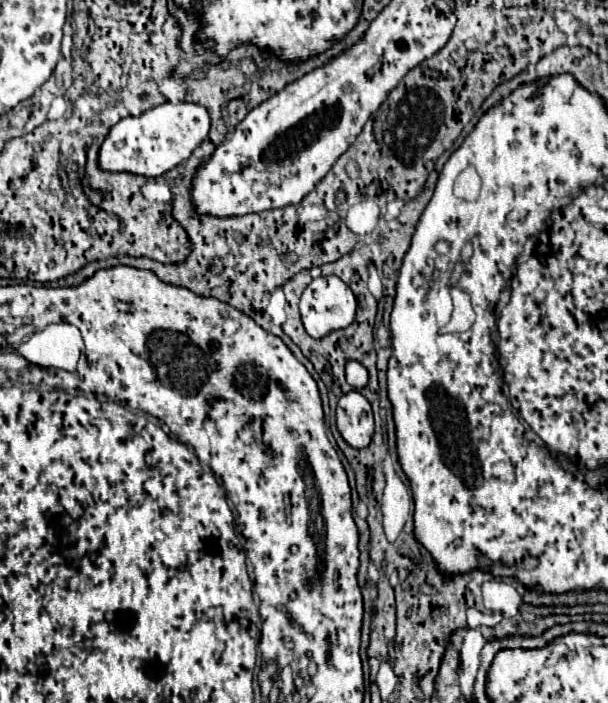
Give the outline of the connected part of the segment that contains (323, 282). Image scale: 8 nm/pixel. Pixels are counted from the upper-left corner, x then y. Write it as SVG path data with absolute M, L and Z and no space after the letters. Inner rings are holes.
M320 276L314 278L302 298L300 298L300 314L302 314L302 324L306 332L314 339L321 339L331 331L346 328L354 322L356 314L356 298L352 290L336 276Z

